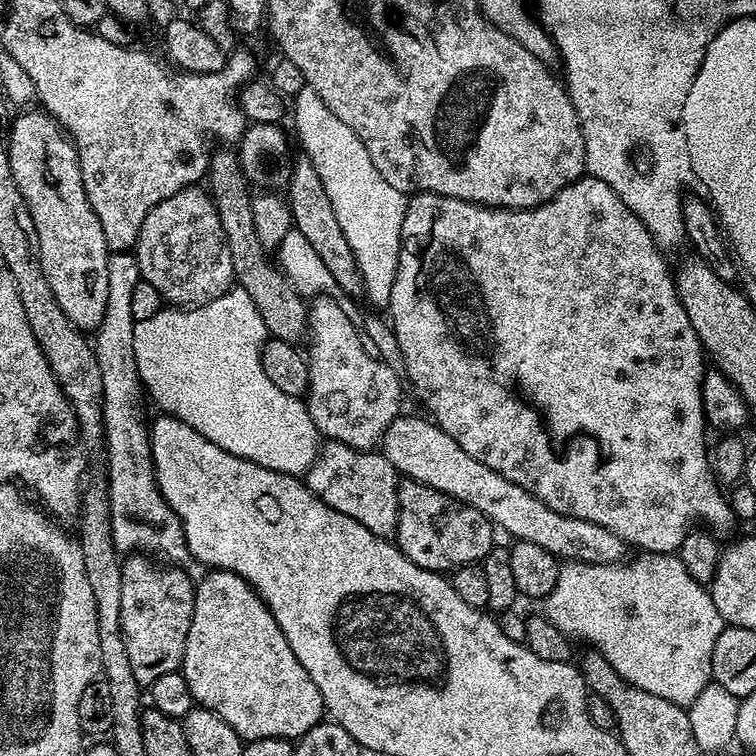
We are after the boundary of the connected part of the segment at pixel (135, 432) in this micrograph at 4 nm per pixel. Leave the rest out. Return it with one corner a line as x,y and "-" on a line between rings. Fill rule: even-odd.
131,251
111,253
108,277
110,286
106,294
106,314
94,333
94,347
98,370
102,370
102,444
108,447
106,487
114,546
121,554
151,554
168,562
184,562
180,560
187,561
189,554
182,522
158,490
152,461
152,437
146,420
144,424
144,408
140,405
142,385
138,362
134,358
134,326
137,321
134,318
134,286
138,286
142,277
135,255

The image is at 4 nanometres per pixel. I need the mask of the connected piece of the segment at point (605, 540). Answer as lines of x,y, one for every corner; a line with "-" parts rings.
407,414
396,416
394,422
384,431
382,451
386,458
390,458
390,462
396,467
396,471
401,477
417,480
420,484
426,484
434,490
458,498
463,504
469,504
482,510
485,518
492,521
499,531
501,528
502,531
509,532
516,540
535,542
538,546
550,550
557,558
586,560
594,564
618,564
625,559
624,541
618,539
614,534
610,534
610,530
606,530
602,526
594,526
594,522
570,518
566,514
558,514
554,510
550,510
550,506
546,506
546,502
542,502
522,486
510,482
502,474
490,470
490,466
478,462
478,458
466,454
466,450
462,450
462,446
458,446
458,442
454,442
454,438
450,438
450,434
442,431
431,419
421,416
407,416

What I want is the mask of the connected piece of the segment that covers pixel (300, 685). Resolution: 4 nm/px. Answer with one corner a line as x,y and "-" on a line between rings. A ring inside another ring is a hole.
221,568
205,571
203,574
205,576
198,580
195,585
194,614
190,622
190,634
186,634
186,650
184,651
182,665
186,682
190,682
190,694
193,701
199,707
208,708
214,714
218,714
218,718
222,718
222,722
226,722
231,726
239,734
240,739
245,742
261,740
262,738
284,738
293,742
299,740
315,724
319,724
325,719
324,703
322,702
322,694
318,694
318,686
314,686
314,682
310,682
310,674
306,674
302,662
298,662
298,658
294,658
294,650
290,650
290,642
286,642
286,634
282,634
278,622
274,622
274,616
270,614
270,610
265,606
260,595
241,576

